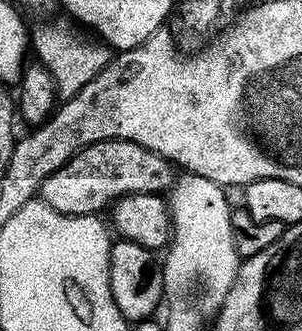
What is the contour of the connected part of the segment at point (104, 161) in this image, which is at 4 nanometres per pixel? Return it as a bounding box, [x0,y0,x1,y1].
[38,138,178,214]

